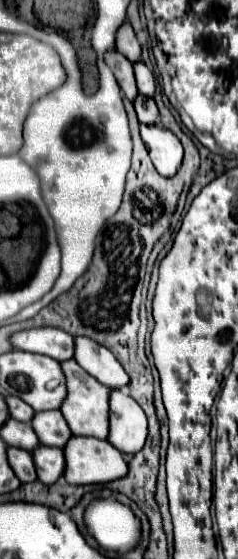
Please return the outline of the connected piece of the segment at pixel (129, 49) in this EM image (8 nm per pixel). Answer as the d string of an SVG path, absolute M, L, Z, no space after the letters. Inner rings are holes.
M123 23L123 27L119 27L119 33L115 33L115 47L117 51L121 51L129 61L139 61L141 59L141 47L139 41L135 39L133 27L129 23Z

